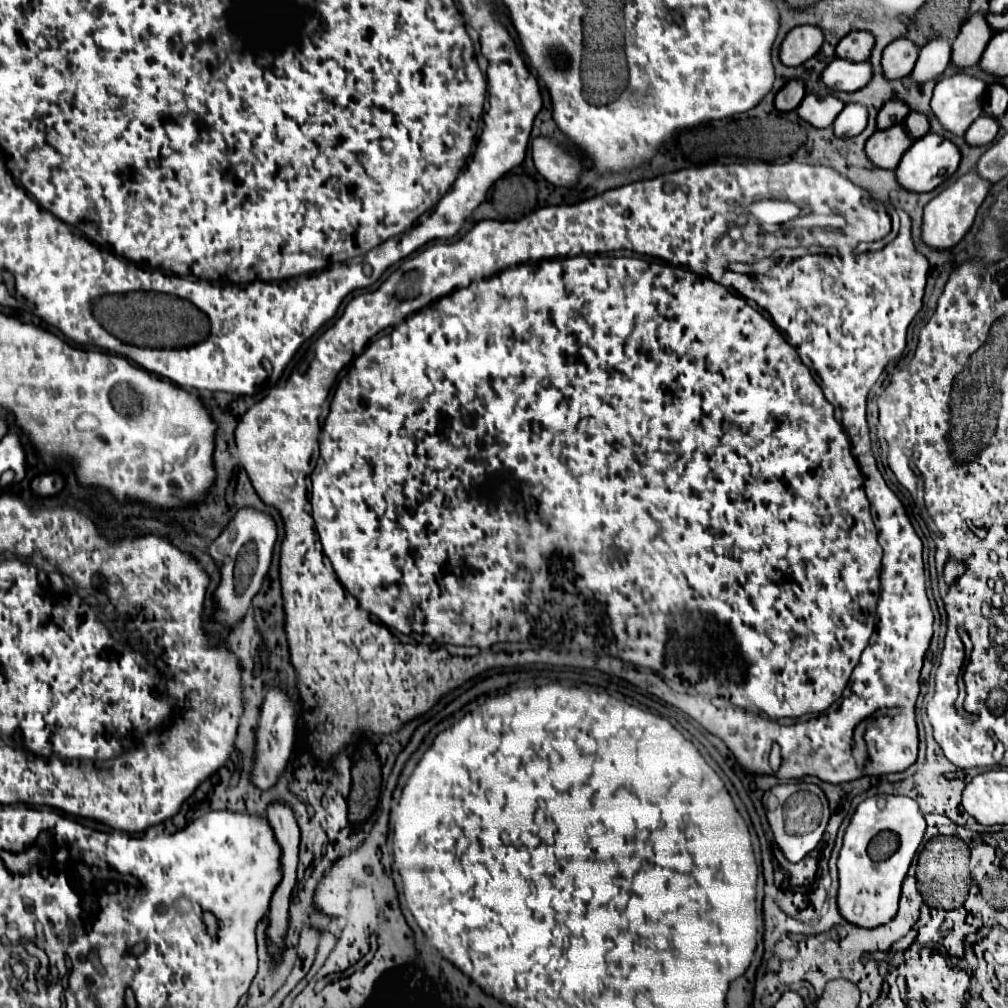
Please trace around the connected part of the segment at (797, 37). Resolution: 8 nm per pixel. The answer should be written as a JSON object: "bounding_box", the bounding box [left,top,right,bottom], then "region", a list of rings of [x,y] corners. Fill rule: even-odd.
{"bounding_box":[780,26,822,66],"region":[[[816,26],[792,28],[780,44],[780,62],[784,66],[800,66],[812,58],[822,46],[822,32]]]}

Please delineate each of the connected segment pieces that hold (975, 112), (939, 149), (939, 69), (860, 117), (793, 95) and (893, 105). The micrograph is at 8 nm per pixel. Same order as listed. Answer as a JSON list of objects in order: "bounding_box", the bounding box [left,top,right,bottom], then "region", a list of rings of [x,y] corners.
[{"bounding_box":[930,72,986,136],"region":[[[956,72],[936,84],[930,108],[944,130],[964,136],[970,124],[982,114],[984,96],[986,84],[982,80],[972,78],[966,72]]]},{"bounding_box":[896,132,960,194],"region":[[[928,132],[920,140],[914,140],[912,146],[910,146],[910,150],[906,150],[906,154],[902,156],[902,162],[896,168],[898,182],[900,182],[900,186],[906,186],[906,190],[914,190],[918,194],[920,192],[932,192],[948,176],[952,176],[956,172],[958,162],[960,162],[958,148],[950,140],[944,140],[942,136]]]},{"bounding_box":[910,38,952,84],"region":[[[942,38],[930,40],[920,50],[916,66],[910,72],[910,78],[916,84],[926,84],[926,82],[938,78],[950,64],[950,52],[952,52],[952,44],[948,40],[942,40]]]},{"bounding_box":[832,104,868,138],"region":[[[846,104],[844,110],[836,116],[832,130],[834,136],[838,138],[852,138],[866,128],[866,122],[868,122],[868,112],[862,104]]]},{"bounding_box":[774,82,804,112],"region":[[[788,82],[774,98],[774,106],[776,110],[780,112],[790,112],[790,110],[796,110],[798,104],[802,102],[804,98],[804,84],[802,82]]]},{"bounding_box":[876,100,908,130],"region":[[[890,100],[882,106],[882,110],[878,112],[878,118],[876,118],[876,128],[878,130],[886,130],[890,126],[896,126],[896,124],[902,124],[904,118],[908,116],[908,106],[900,100]]]}]

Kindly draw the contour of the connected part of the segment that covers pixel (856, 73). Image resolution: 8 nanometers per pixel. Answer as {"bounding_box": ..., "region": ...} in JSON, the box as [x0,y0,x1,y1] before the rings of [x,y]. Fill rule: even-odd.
{"bounding_box":[820,58,872,92],"region":[[[840,58],[830,62],[830,66],[826,66],[826,70],[822,70],[820,74],[820,82],[836,92],[856,92],[864,88],[870,82],[870,78],[872,78],[870,62],[856,64]]]}

